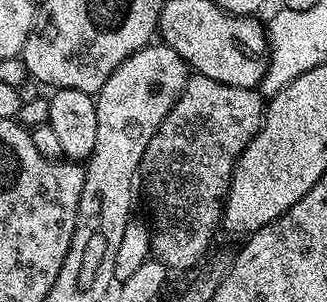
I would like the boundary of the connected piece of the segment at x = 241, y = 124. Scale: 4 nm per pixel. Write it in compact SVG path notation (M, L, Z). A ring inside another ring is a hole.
M191 75L188 76L185 91L179 96L169 115L165 115L161 127L157 127L157 135L149 139L149 147L145 147L138 176L141 178L141 193L147 196L147 209L151 212L151 251L154 260L167 266L168 270L191 271L204 260L203 252L210 247L211 236L215 229L217 233L221 225L223 203L231 186L233 167L263 126L264 112L264 98L256 90L229 87L208 77Z

